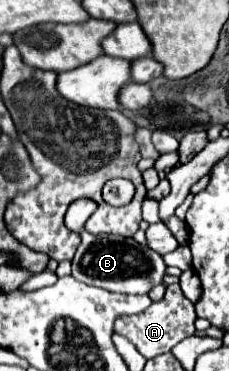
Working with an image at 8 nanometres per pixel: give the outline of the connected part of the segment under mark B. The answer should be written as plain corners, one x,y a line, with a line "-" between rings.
82,235
82,243
72,261
72,277
82,283
102,287
116,293
148,293
152,287
162,285
166,275
166,263
162,255
152,249
120,235

